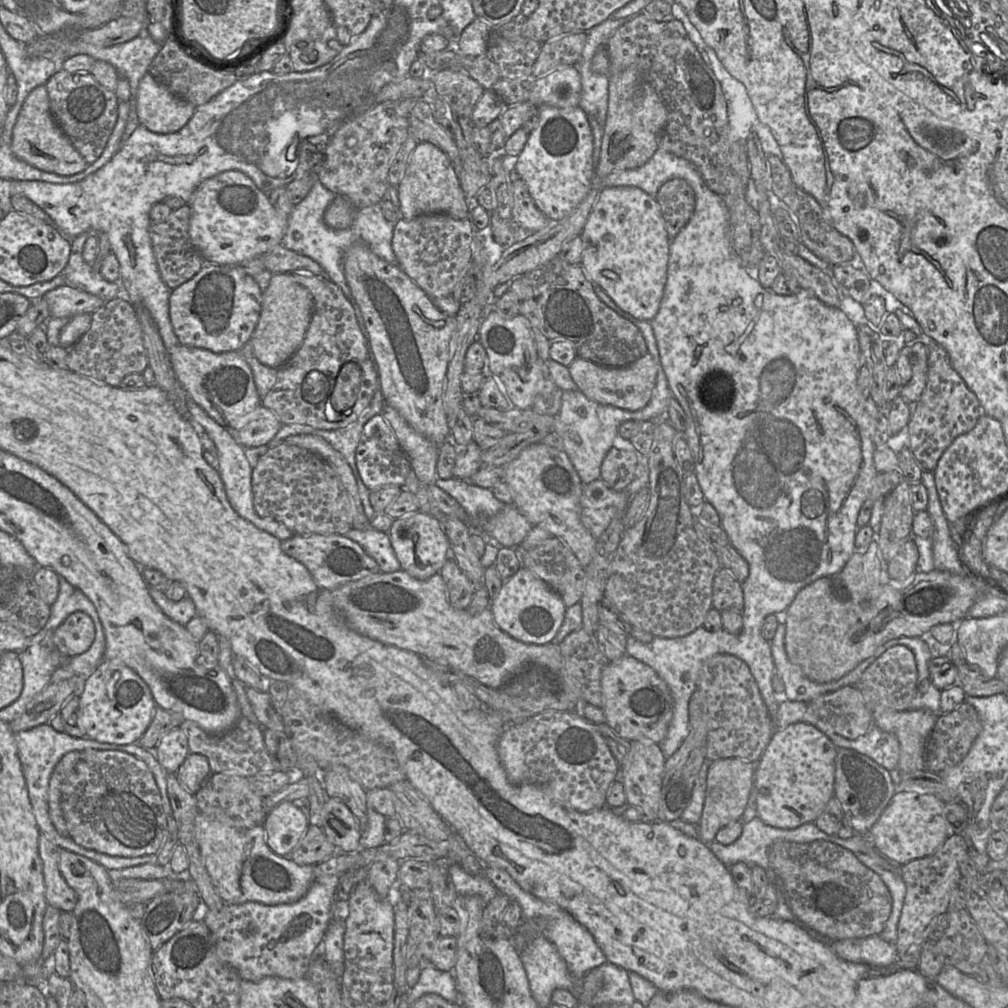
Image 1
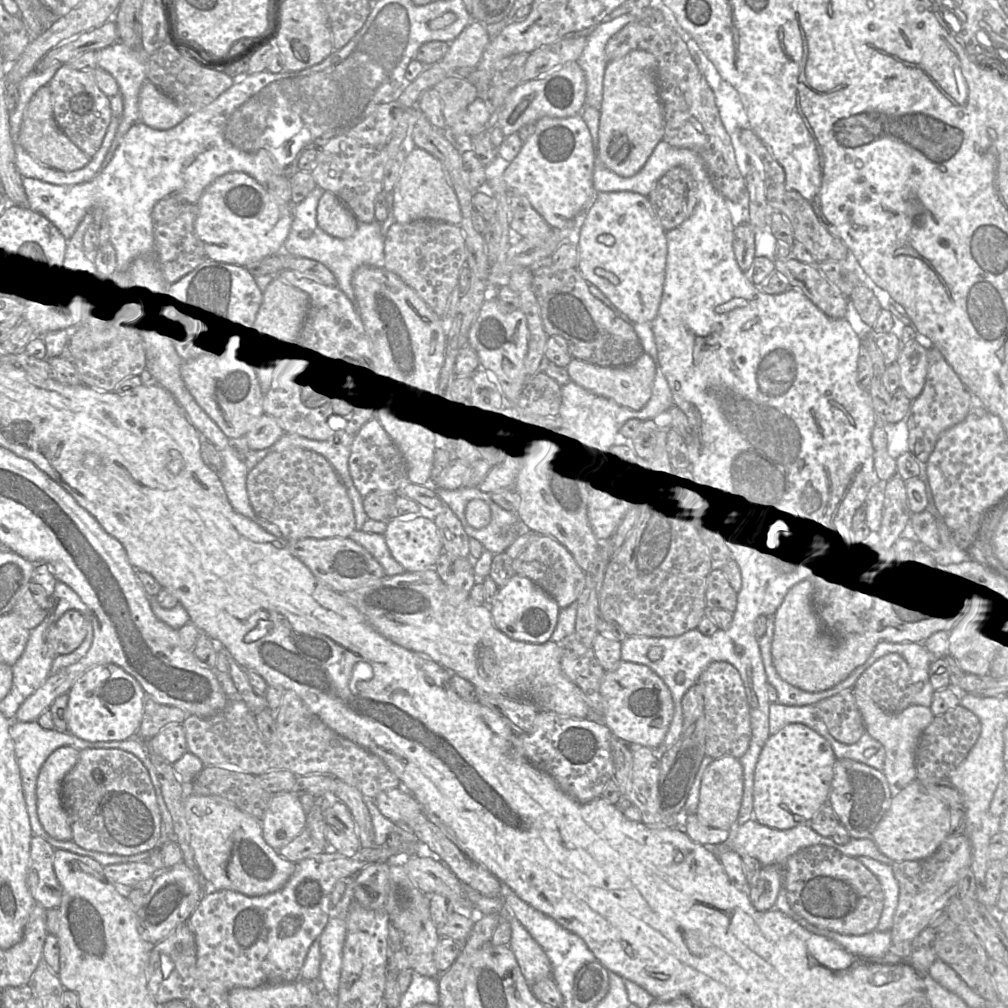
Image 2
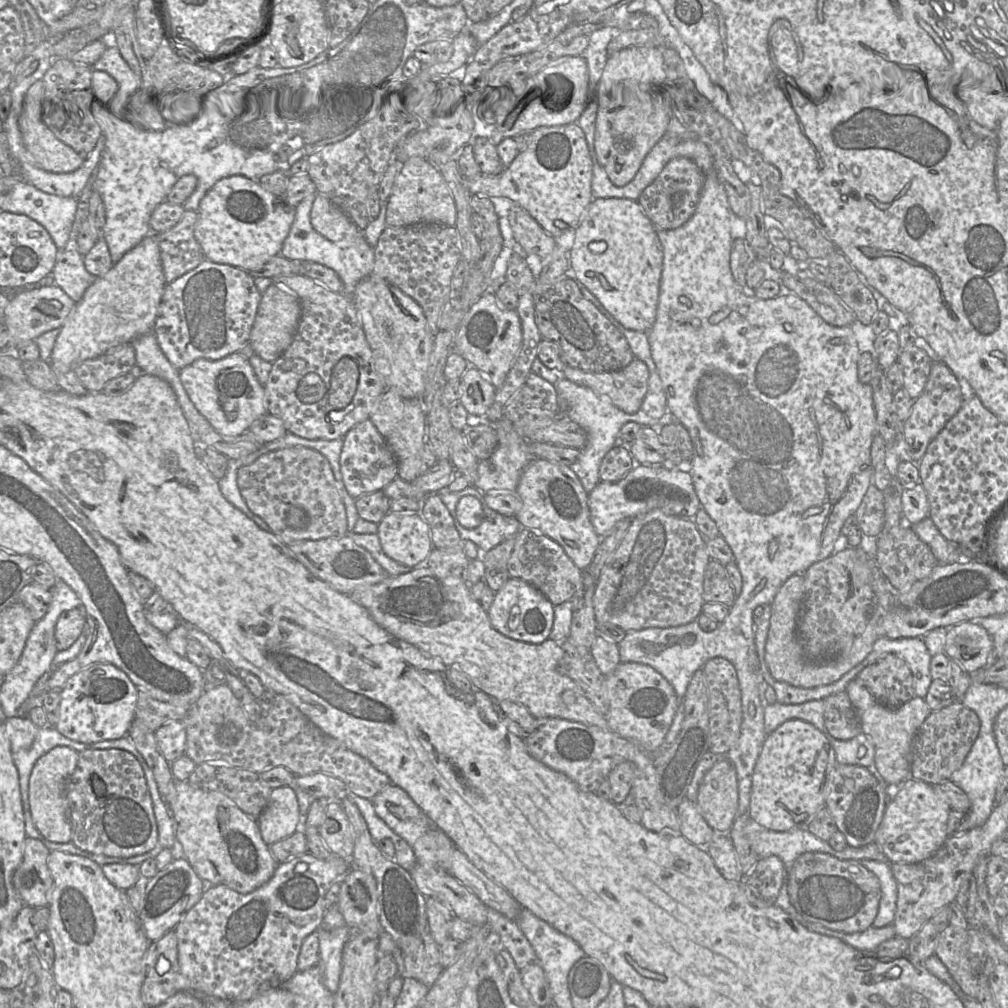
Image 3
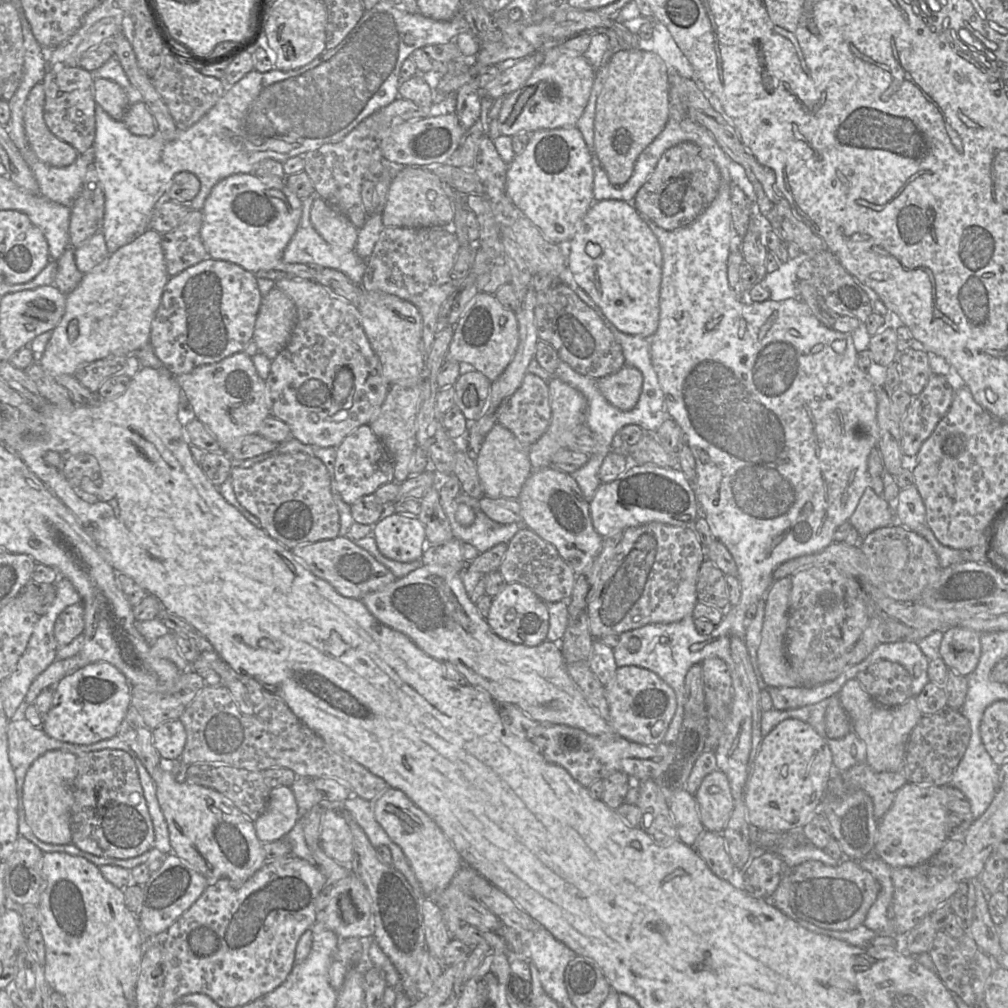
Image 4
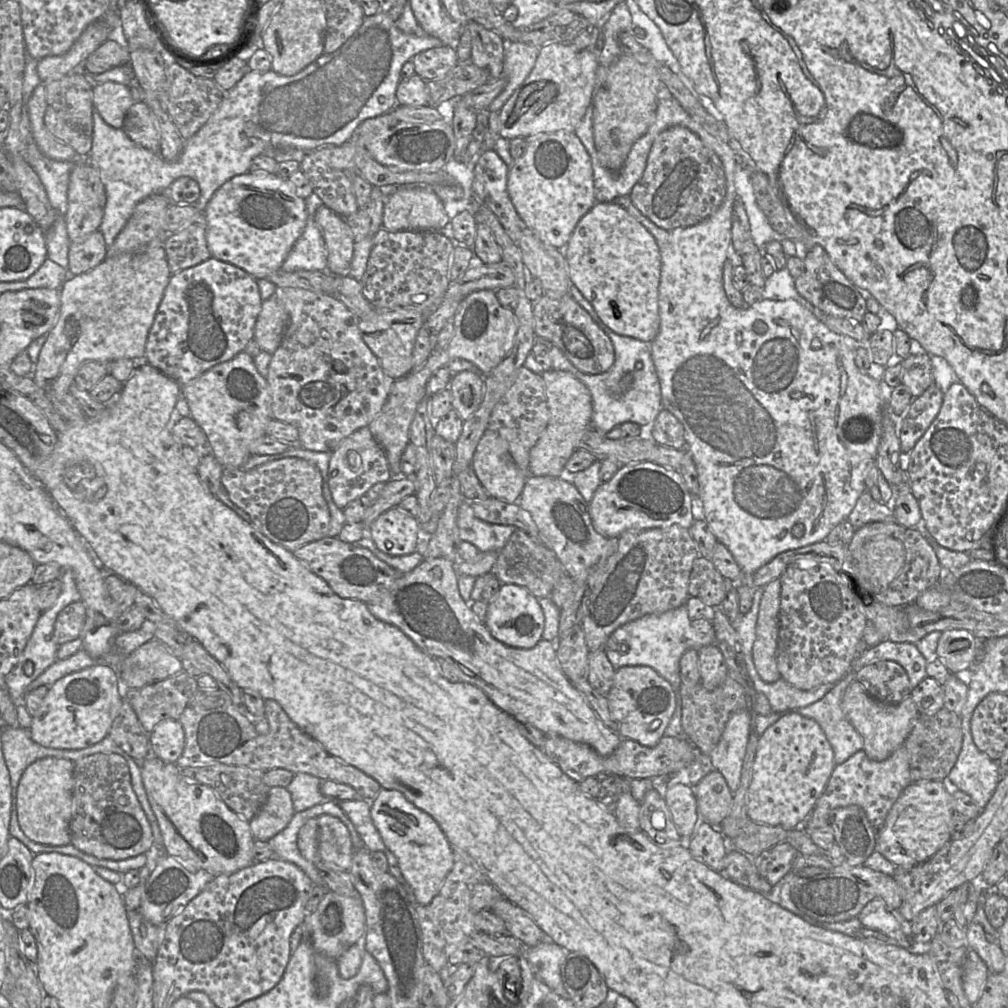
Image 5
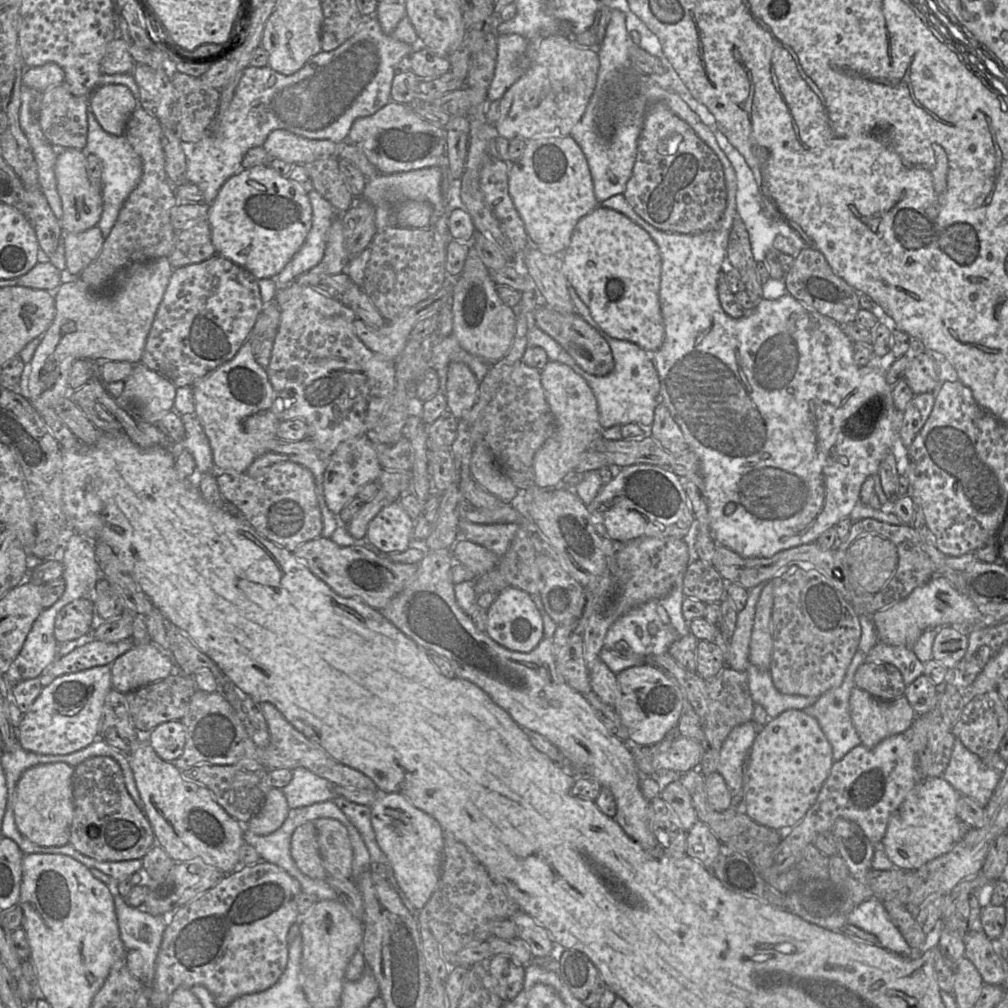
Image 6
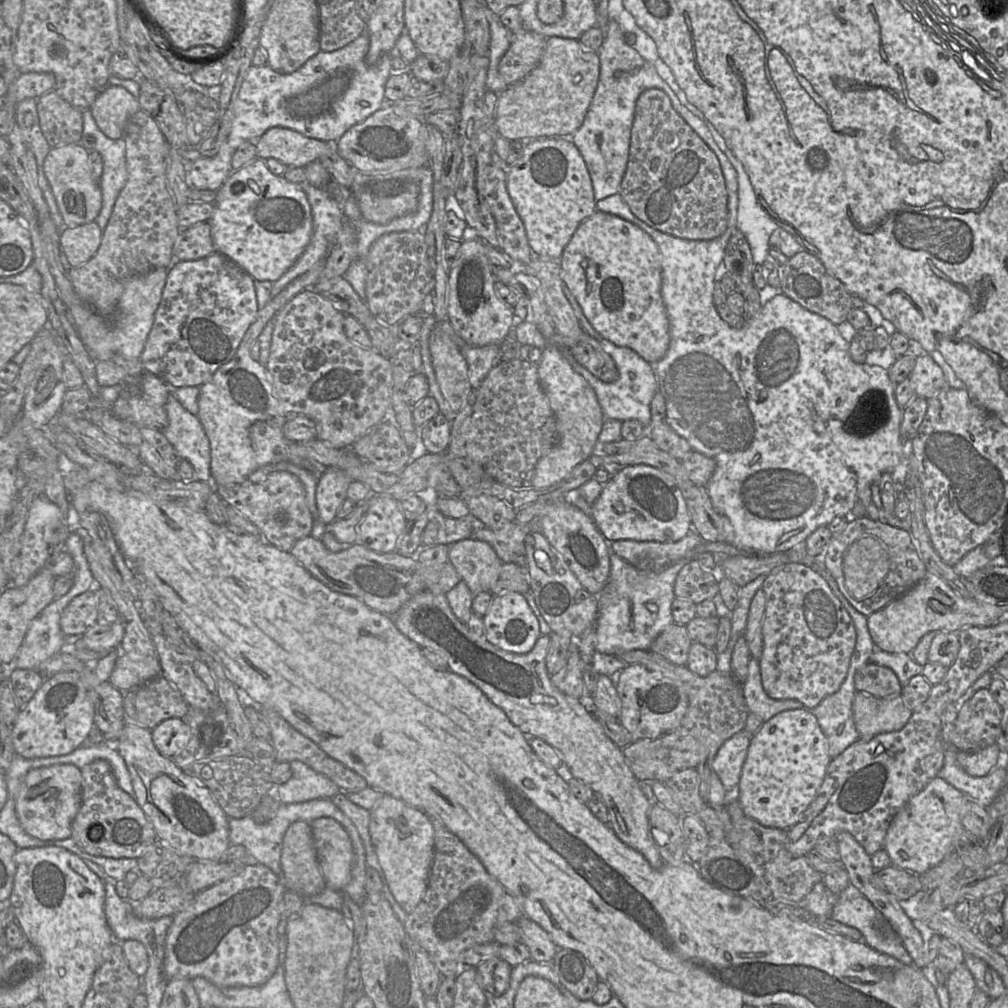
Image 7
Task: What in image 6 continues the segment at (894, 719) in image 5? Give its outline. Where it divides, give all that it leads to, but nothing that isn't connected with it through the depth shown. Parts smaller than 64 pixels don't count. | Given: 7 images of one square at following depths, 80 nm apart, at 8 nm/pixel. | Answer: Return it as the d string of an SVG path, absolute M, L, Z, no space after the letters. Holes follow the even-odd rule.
M856 686L850 694L849 709L861 744L867 748L906 731L917 717L904 696L881 701Z

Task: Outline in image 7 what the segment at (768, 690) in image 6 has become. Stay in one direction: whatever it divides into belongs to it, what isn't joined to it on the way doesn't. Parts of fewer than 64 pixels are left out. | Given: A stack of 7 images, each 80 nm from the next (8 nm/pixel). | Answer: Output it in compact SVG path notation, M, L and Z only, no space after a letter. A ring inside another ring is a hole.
M752 657L749 660L747 677L742 685L749 711L758 715L763 722L784 710L804 708L801 702L794 699L777 700L769 697L762 686L759 660Z

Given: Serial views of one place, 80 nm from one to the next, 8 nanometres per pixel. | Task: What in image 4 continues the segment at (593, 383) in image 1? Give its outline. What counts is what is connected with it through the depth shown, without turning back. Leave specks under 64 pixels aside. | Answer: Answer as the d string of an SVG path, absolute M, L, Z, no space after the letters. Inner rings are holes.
M633 366L597 379L597 387L606 400L622 411L632 410L640 397L643 375Z

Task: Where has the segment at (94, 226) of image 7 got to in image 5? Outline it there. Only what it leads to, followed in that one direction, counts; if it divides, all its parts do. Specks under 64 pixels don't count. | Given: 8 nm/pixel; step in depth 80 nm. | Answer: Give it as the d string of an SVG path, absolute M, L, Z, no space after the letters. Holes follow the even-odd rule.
M100 230L87 235L80 242L70 242L68 270L79 275L99 265L107 257L107 246Z

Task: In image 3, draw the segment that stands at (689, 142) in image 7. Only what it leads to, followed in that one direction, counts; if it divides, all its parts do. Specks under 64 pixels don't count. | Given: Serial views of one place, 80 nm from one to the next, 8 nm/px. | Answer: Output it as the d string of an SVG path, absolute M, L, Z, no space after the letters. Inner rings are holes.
M676 157L665 165L658 177L643 190L637 201L654 226L676 229L685 224L694 214L703 183L704 175L692 160Z

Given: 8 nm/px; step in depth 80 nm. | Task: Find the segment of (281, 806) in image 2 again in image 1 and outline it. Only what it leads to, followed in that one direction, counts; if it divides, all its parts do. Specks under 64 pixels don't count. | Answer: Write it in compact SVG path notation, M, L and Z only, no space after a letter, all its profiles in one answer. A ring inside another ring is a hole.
M293 802L271 809L263 822L269 848L279 856L289 856L308 827L308 817Z

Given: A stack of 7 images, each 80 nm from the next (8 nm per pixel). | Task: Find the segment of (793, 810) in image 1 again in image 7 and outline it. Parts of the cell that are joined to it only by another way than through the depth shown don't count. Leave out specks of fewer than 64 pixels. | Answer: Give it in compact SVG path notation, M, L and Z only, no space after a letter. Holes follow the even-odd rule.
M809 709L784 710L763 722L751 738L738 784L738 801L745 815L763 826L789 830L813 801L830 761L827 738Z

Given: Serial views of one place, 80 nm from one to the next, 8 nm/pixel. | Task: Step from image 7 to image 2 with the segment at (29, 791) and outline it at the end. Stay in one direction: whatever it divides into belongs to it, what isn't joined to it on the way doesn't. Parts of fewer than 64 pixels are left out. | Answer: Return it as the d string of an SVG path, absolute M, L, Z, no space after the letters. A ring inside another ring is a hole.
M56 749L40 769L37 786L37 815L45 832L60 841L72 840L69 818L62 805L62 782L76 765L79 750Z

